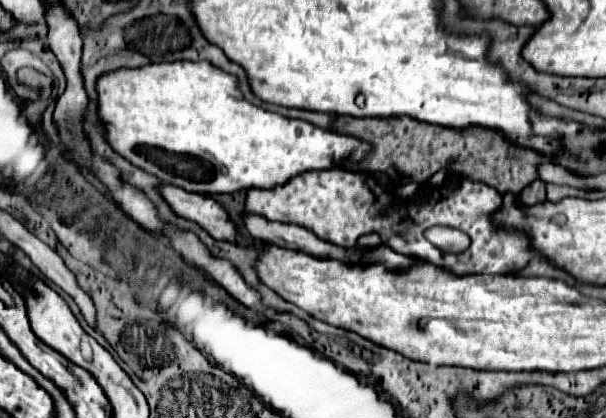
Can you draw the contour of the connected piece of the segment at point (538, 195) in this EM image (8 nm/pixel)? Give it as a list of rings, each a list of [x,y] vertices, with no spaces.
[[[533,181],[525,191],[521,191],[519,195],[523,205],[539,205],[545,201],[545,183],[543,181]]]

